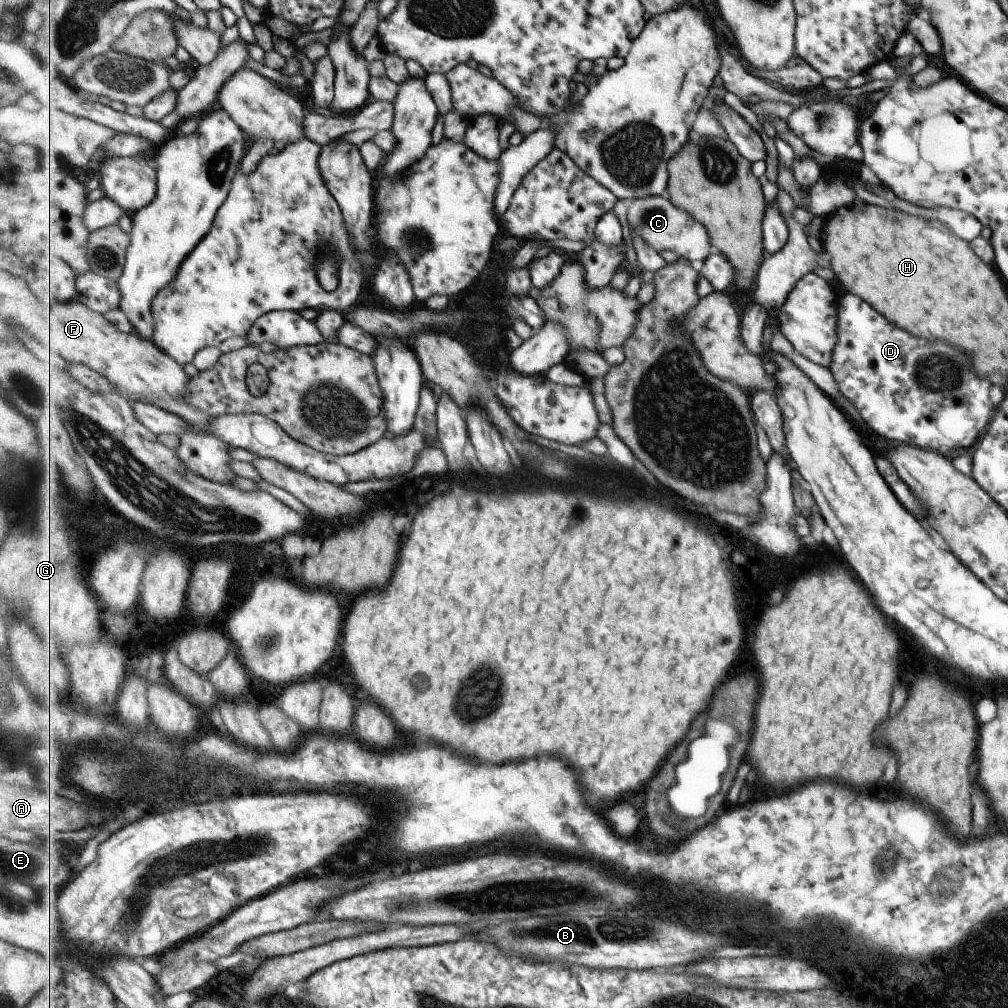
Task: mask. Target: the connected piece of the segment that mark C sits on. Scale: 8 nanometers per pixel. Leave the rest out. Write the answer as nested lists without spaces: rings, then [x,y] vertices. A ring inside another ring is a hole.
[[[650,196],[632,200],[628,203],[627,213],[628,224],[633,226],[633,230],[657,252],[671,250],[681,258],[691,260],[695,270],[703,268],[704,260],[714,251],[711,244],[711,236],[707,226],[701,224],[686,210],[674,205],[670,198],[663,196]]]

